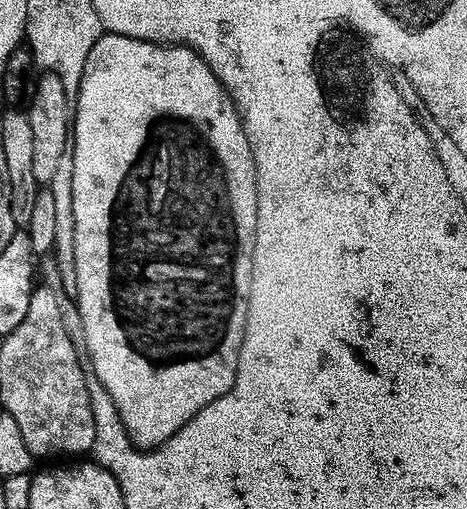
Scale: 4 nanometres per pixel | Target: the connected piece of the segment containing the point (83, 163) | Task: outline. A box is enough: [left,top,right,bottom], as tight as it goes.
[70,31,258,451]

